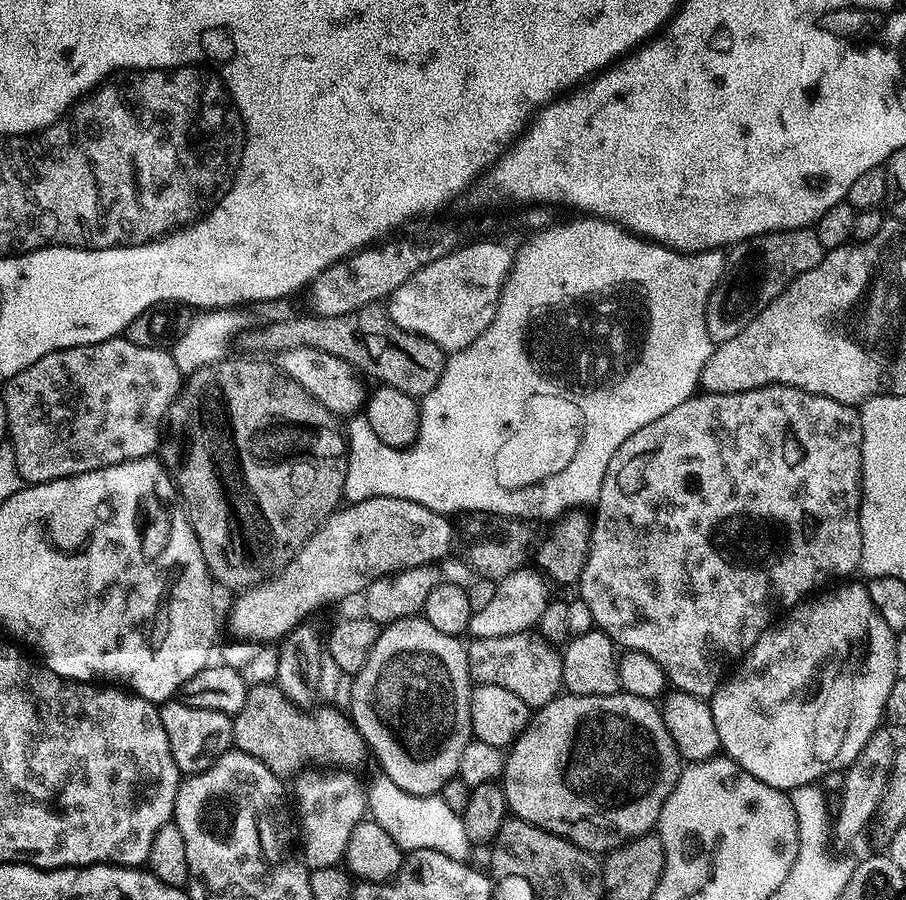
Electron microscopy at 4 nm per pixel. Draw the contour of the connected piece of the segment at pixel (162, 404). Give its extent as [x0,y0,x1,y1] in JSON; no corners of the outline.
[2,338,182,484]

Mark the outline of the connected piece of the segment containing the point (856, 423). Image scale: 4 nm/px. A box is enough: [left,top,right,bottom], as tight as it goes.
[578,384,863,698]

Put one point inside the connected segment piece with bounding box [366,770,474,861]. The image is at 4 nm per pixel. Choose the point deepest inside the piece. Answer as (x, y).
(415, 822)

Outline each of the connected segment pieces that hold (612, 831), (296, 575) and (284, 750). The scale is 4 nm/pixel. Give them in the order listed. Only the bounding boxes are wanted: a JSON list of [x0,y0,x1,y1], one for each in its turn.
[[502,690,681,854],[232,496,456,642],[232,683,366,777]]

